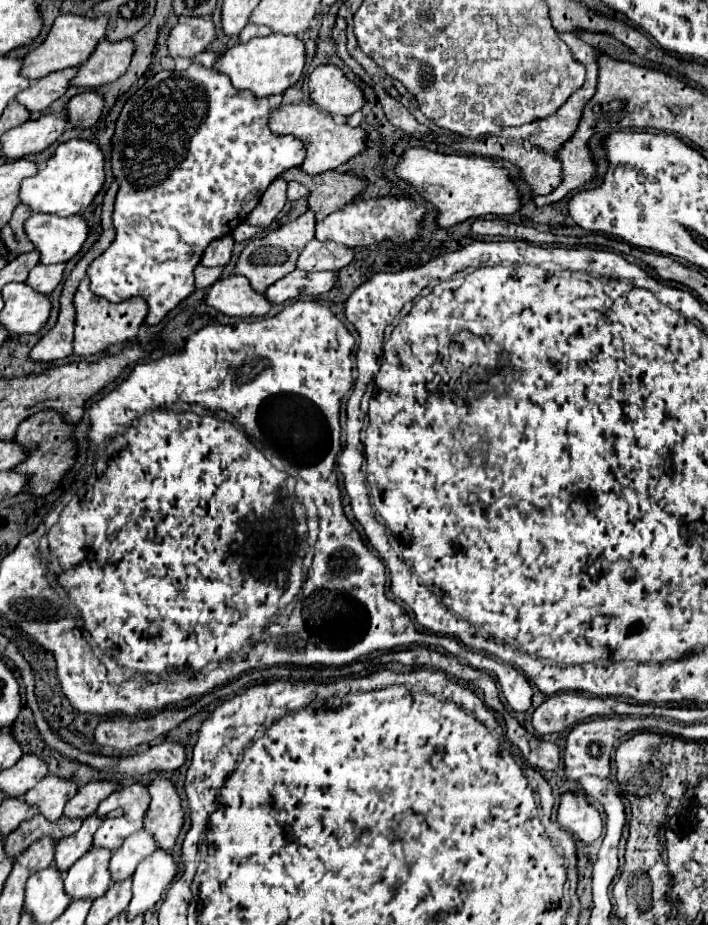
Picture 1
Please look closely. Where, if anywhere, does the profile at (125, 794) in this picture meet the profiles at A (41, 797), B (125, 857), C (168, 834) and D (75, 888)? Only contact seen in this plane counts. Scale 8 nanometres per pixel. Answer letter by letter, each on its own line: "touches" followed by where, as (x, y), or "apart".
A: apart
B: touches (126, 837)
C: touches (147, 808)
D: touches (103, 847)

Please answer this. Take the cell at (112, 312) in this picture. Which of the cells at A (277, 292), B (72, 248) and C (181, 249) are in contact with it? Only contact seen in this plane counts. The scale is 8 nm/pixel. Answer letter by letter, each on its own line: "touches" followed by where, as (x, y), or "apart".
A: apart
B: apart
C: touches (121, 300)

